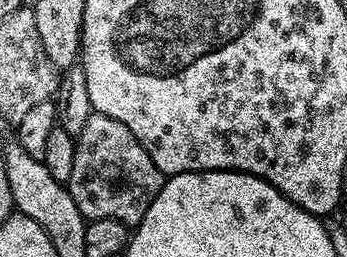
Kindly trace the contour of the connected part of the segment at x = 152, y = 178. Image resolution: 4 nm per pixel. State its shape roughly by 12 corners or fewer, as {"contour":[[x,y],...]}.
{"contour":[[118,119],[75,134],[81,217],[139,225],[166,180]]}

